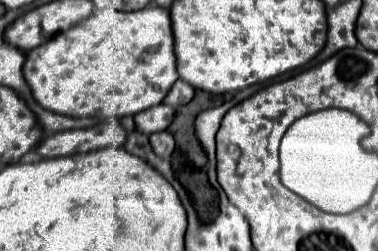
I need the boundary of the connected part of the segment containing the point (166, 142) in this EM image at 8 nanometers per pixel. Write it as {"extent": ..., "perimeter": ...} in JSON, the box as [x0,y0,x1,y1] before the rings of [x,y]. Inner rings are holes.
{"extent":[151,131,175,157],"perimeter":[[[159,131],[159,133],[153,133],[151,135],[151,145],[153,145],[153,151],[159,155],[159,157],[171,157],[173,149],[175,149],[175,141],[173,141],[173,135],[169,131]]]}

